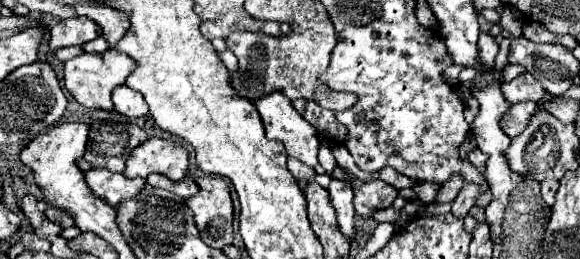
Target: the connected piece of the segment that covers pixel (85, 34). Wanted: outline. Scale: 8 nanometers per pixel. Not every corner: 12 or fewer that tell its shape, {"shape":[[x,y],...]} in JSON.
{"shape":[[86,16],[54,18],[50,48],[84,44],[102,34]]}

